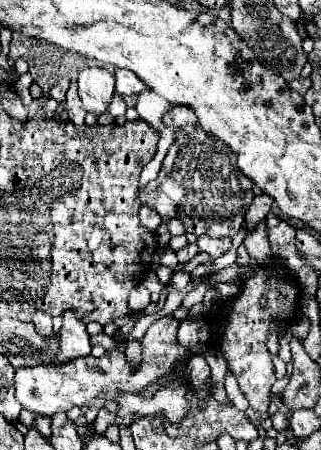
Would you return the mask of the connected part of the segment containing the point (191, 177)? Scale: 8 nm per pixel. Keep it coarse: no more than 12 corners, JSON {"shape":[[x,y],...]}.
{"shape":[[191,107],[175,141],[139,195],[197,237],[233,237],[255,197],[229,145]]}

